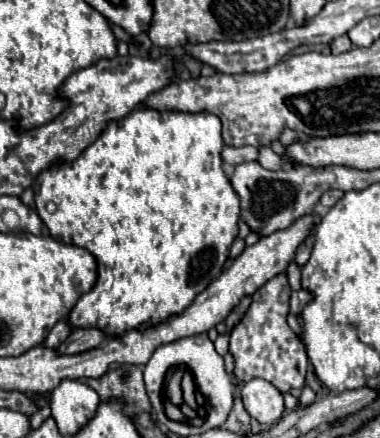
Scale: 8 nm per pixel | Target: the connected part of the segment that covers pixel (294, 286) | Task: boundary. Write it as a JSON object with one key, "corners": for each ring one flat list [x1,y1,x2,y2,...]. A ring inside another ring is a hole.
{"corners":[[292,262,290,266,288,266,288,270,286,270,286,274,288,274,288,280,290,280,290,287,292,290,300,290,301,289,301,272,300,268]]}

